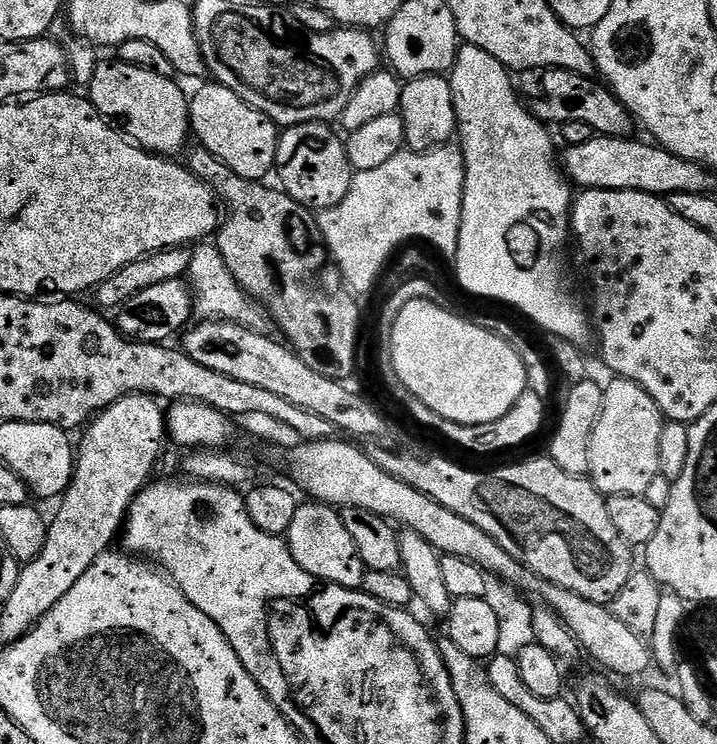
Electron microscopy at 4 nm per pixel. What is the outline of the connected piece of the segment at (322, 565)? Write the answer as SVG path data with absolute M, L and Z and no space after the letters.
M319 502L301 503L298 514L294 514L294 522L290 522L286 539L294 562L298 562L298 566L302 566L302 570L309 572L317 582L363 589L366 569L358 554L358 546L354 546L350 530L346 530L340 512L332 505Z

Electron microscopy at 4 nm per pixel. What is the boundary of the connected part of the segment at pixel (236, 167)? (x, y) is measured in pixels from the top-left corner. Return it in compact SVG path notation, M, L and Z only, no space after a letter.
M207 82L196 93L191 93L188 106L190 132L198 139L199 147L210 150L234 174L247 180L267 181L276 167L276 151L280 132L275 120L271 120L262 110L250 106L234 90L215 82Z

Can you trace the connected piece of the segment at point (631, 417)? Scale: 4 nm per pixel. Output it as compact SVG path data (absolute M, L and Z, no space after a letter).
M619 378L609 381L603 385L602 410L590 438L588 476L605 498L614 494L643 496L654 477L660 475L658 438L662 438L666 417L642 386Z

